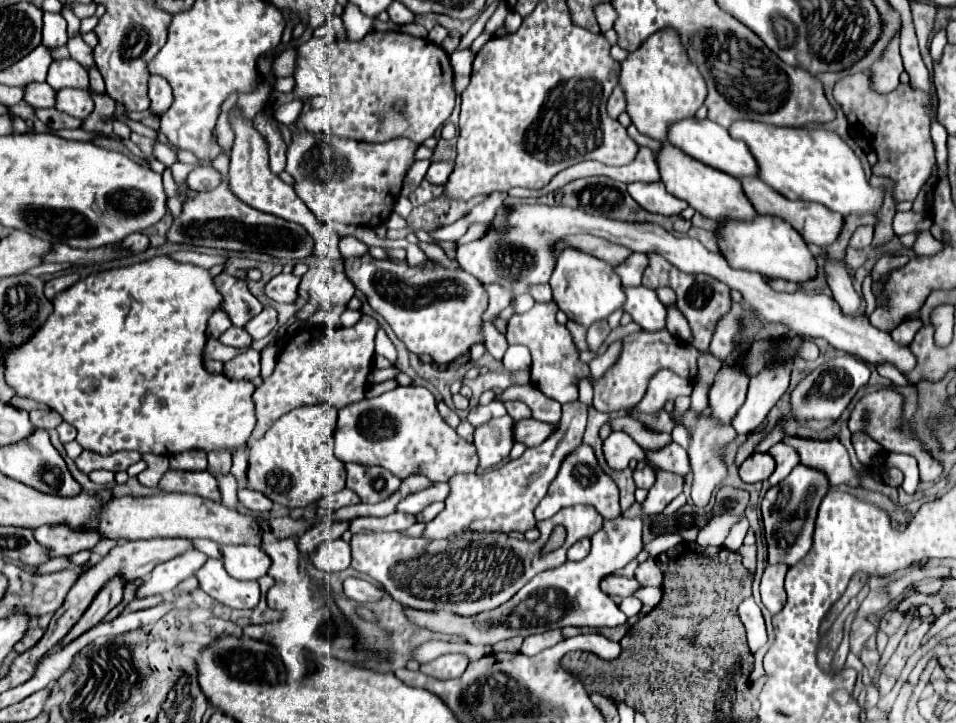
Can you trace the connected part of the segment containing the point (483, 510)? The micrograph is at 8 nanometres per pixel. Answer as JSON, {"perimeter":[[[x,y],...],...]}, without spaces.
{"perimeter":[[[574,400],[562,406],[562,418],[554,432],[536,448],[526,448],[518,460],[506,462],[502,468],[494,468],[482,474],[454,474],[448,480],[450,494],[446,498],[446,508],[426,524],[426,538],[448,538],[458,530],[496,530],[496,532],[526,532],[536,526],[534,508],[548,492],[560,462],[568,452],[572,452],[582,442],[586,428],[588,404]]]}

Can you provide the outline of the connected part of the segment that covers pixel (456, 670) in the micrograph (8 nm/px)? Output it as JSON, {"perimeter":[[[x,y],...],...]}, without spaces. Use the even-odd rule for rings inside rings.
{"perimeter":[[[444,654],[428,664],[422,664],[420,672],[432,678],[446,680],[446,678],[458,678],[466,670],[466,666],[468,666],[468,658],[464,658],[462,654]]]}

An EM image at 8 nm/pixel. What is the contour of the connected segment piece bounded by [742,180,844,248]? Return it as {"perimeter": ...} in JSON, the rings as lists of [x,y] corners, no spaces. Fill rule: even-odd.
{"perimeter":[[[742,180],[742,188],[744,188],[744,194],[752,200],[752,204],[756,204],[756,212],[782,218],[794,230],[798,230],[808,244],[816,244],[820,248],[828,248],[828,246],[832,246],[838,240],[838,236],[840,236],[840,232],[844,228],[844,218],[836,216],[834,212],[828,212],[828,208],[824,208],[822,204],[788,200],[782,194],[778,194],[774,188],[770,188],[768,184],[764,184],[762,180]]]}

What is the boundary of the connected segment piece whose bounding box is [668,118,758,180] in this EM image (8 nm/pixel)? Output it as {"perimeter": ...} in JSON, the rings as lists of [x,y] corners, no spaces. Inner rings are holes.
{"perimeter":[[[688,118],[682,120],[680,124],[672,126],[672,132],[668,132],[668,142],[676,148],[680,148],[682,152],[686,152],[688,156],[696,158],[702,164],[708,164],[720,172],[726,172],[738,180],[746,178],[746,176],[758,176],[758,164],[756,158],[752,156],[750,148],[742,142],[742,140],[734,140],[726,128],[720,128],[716,122],[712,120],[698,120],[698,118]]]}

